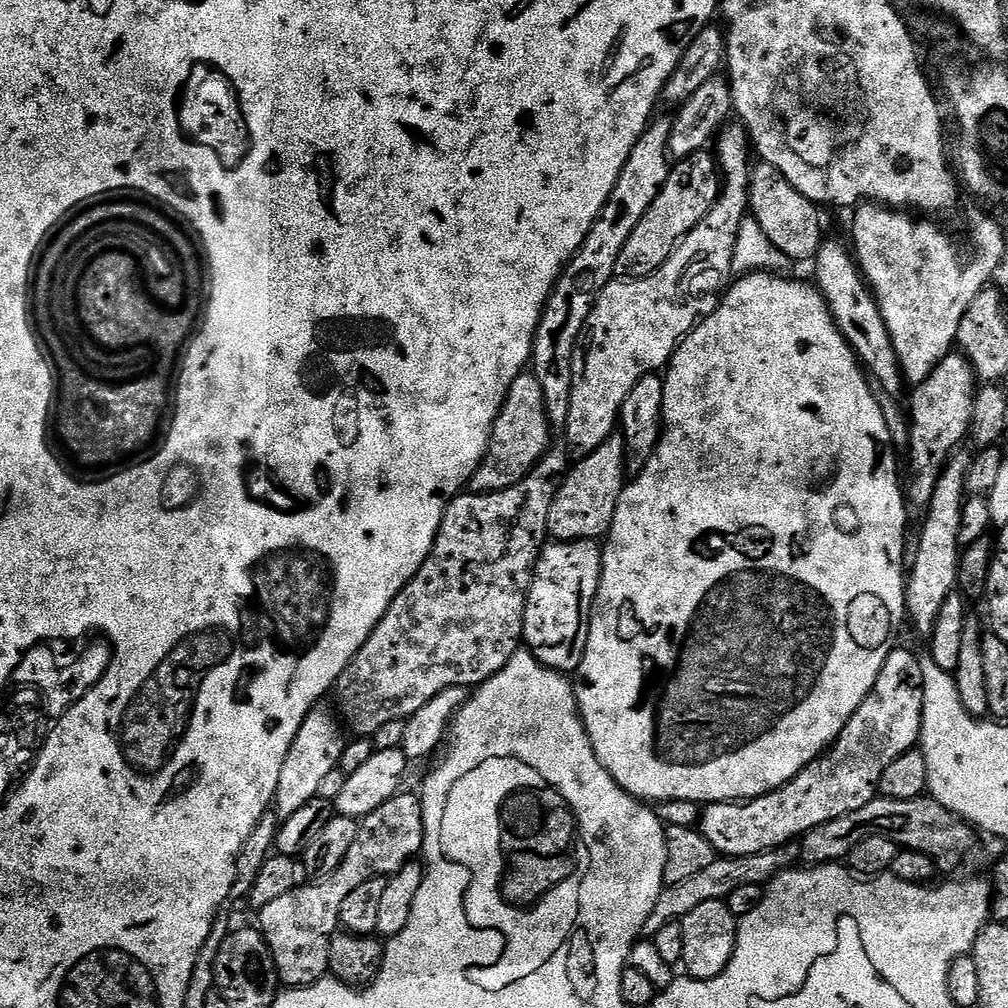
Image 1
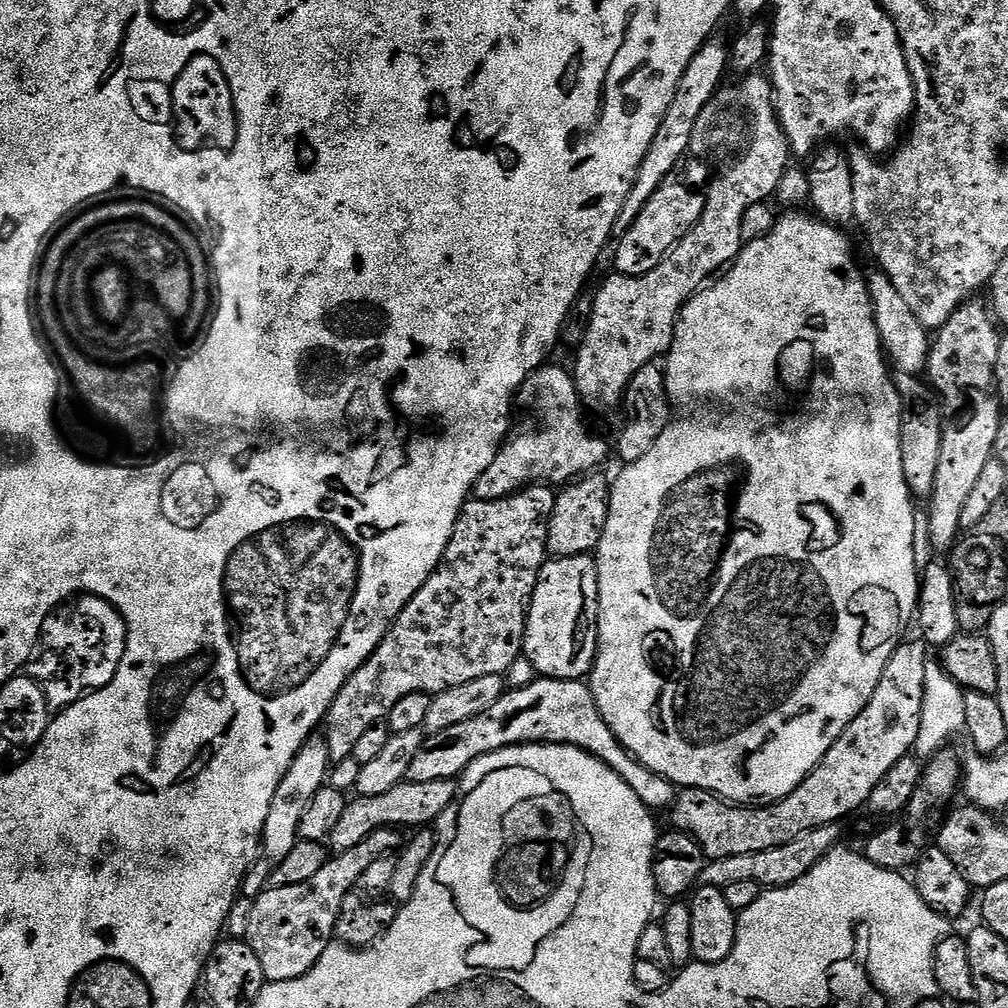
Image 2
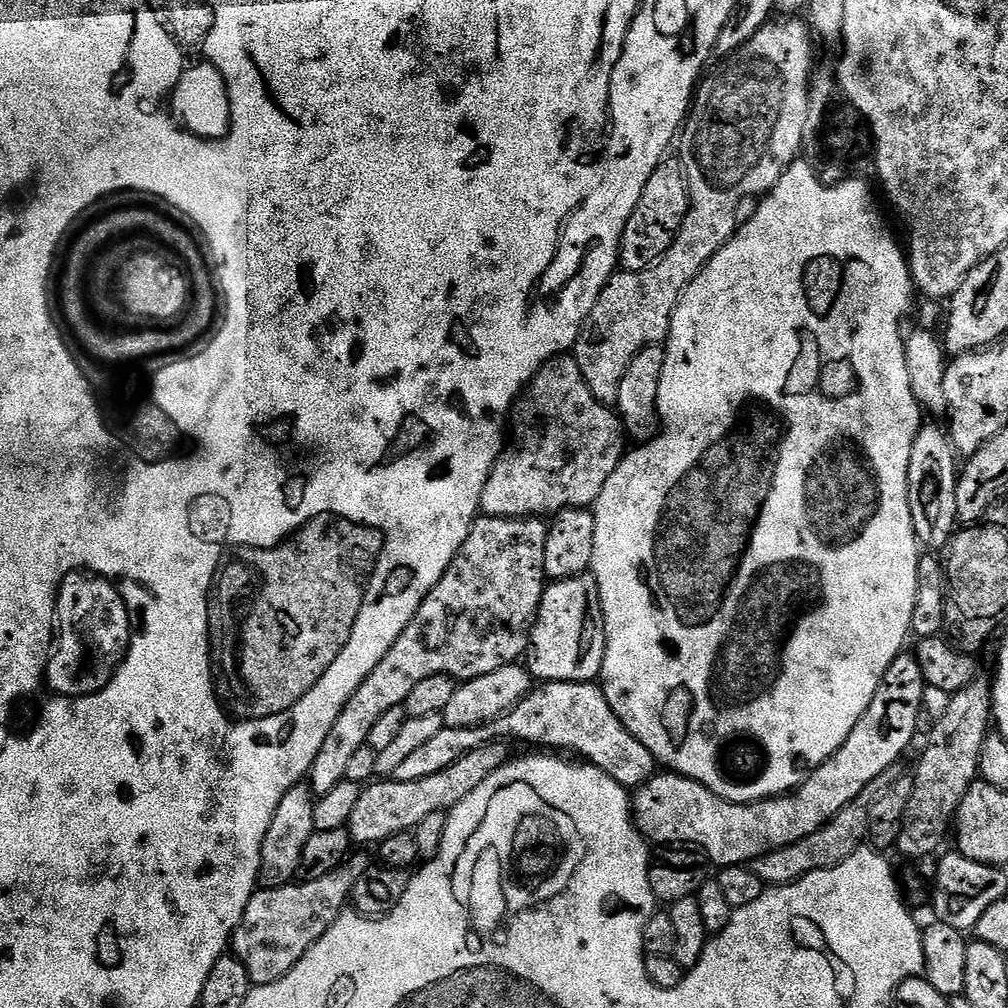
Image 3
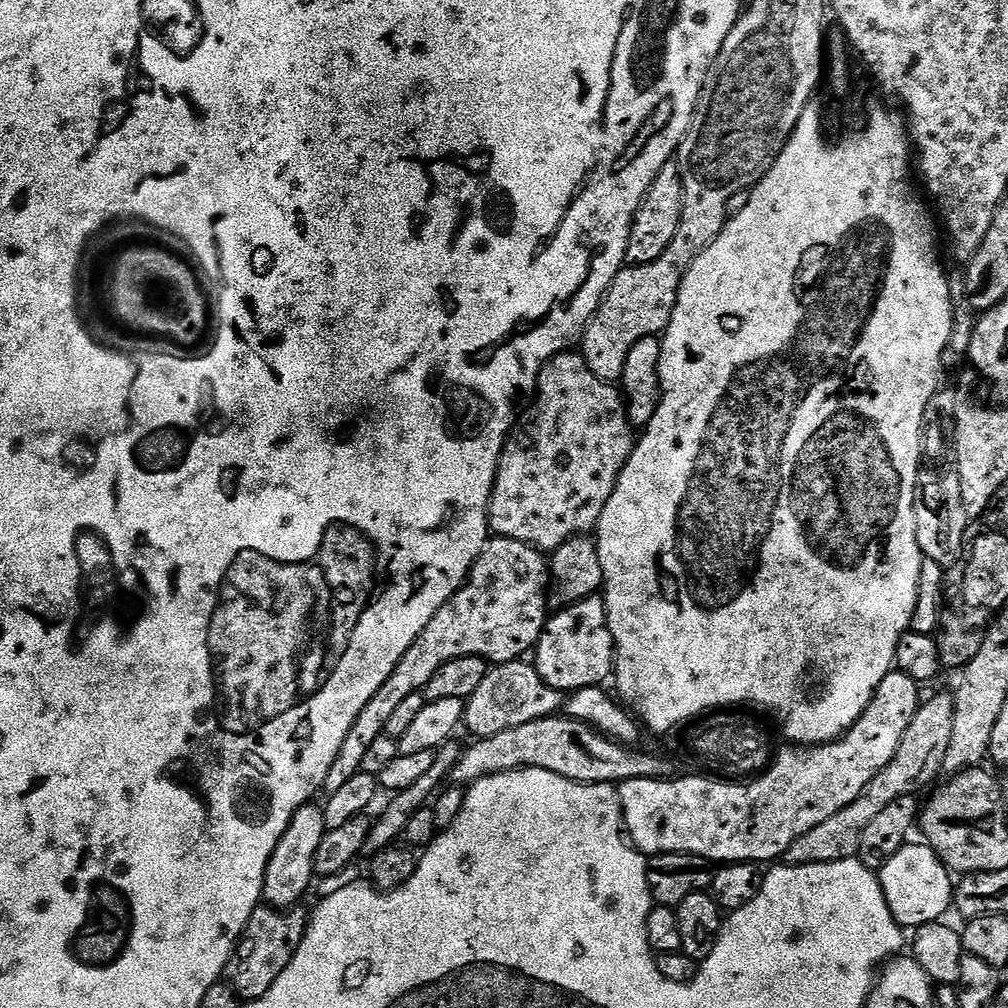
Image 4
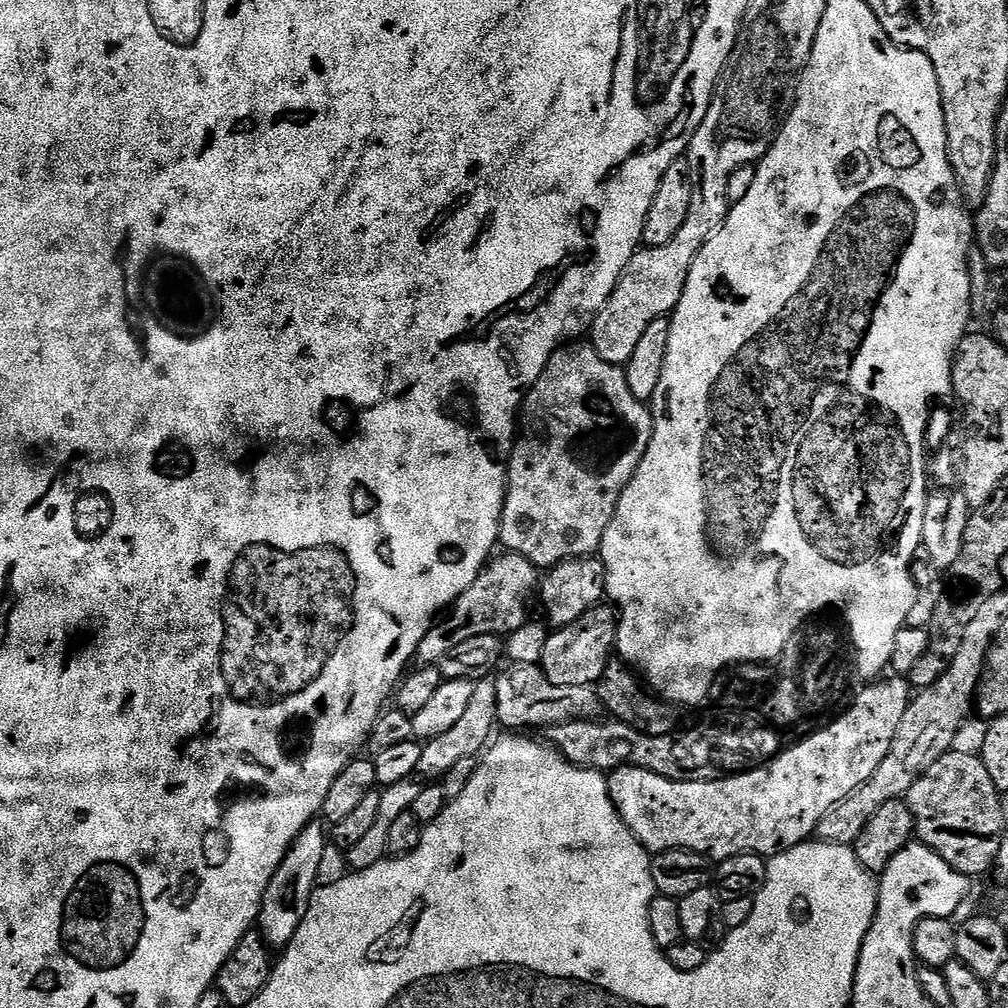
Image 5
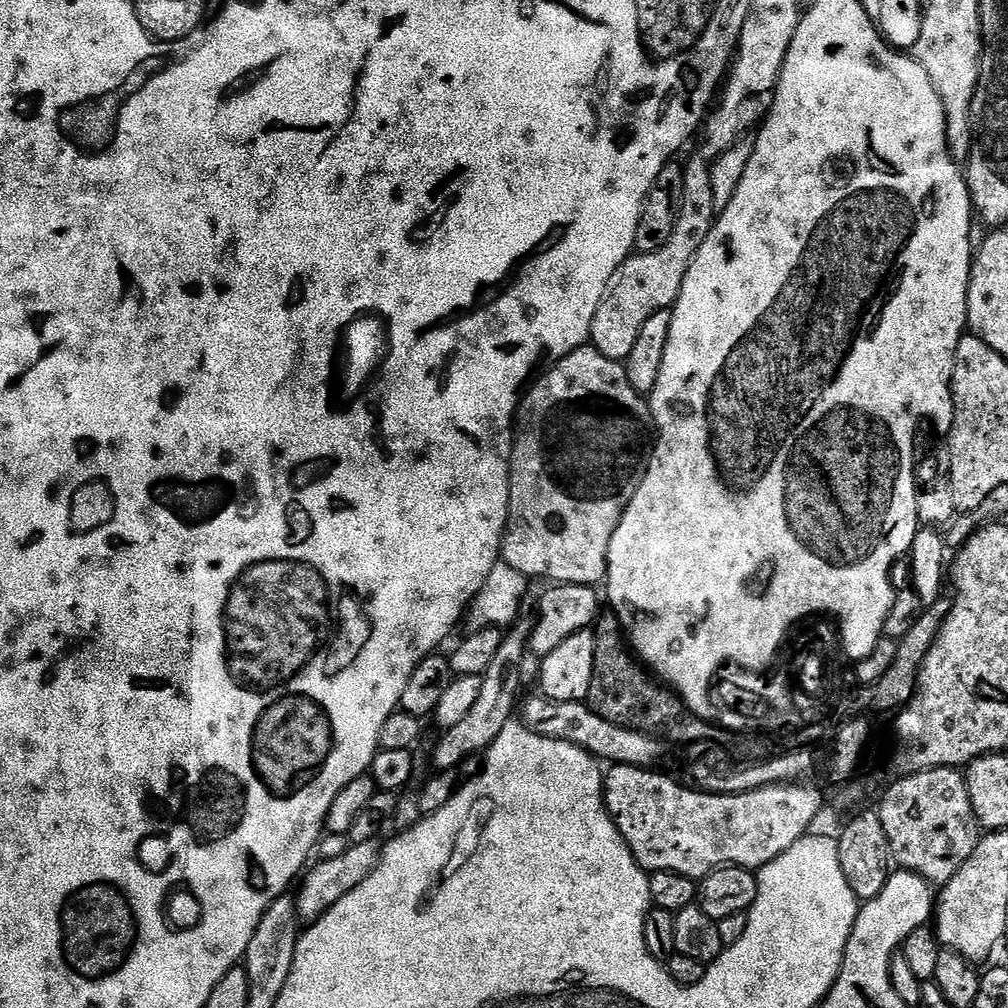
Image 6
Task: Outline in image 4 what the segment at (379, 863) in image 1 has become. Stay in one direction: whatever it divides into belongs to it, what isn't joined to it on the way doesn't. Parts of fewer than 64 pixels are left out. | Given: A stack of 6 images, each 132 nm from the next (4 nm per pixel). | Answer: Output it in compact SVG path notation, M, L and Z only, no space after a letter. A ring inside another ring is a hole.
M261 906L254 910L254 914L250 914L250 922L240 935L240 941L236 944L223 975L228 987L241 1001L261 1000L262 994L266 994L266 990L270 990L270 986L278 982L278 974L282 974L282 970L290 966L308 929L310 916L302 909L300 906L287 910Z

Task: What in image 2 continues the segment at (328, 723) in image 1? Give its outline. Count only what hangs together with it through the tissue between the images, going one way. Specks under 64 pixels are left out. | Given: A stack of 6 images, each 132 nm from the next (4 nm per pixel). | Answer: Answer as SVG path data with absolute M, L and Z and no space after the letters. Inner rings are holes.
M323 735L309 736L306 743L298 750L290 770L286 770L286 774L274 794L274 802L270 802L270 814L266 814L266 826L262 837L262 856L263 859L269 860L270 865L279 865L286 858L286 854L290 854L290 850L294 850L294 846L300 843L302 814L306 814L306 806L310 806L310 802L314 802L314 794L318 794L318 790L325 787L332 765L330 750Z

